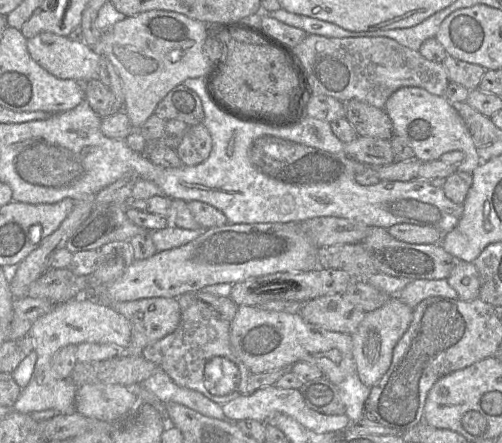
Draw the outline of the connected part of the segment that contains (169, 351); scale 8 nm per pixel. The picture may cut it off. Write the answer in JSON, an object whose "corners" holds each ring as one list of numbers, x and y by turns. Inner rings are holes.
{"corners":[[195,292,182,294,177,298,177,301,181,311,179,325,172,333,146,346,141,356,156,364,177,385,198,391,217,404,223,405,238,397,248,395,248,379,252,373,231,348,230,322,215,317,211,310,199,300],[216,356,225,357,232,361,240,374,237,387,224,396,211,394,204,385,205,364]]}

